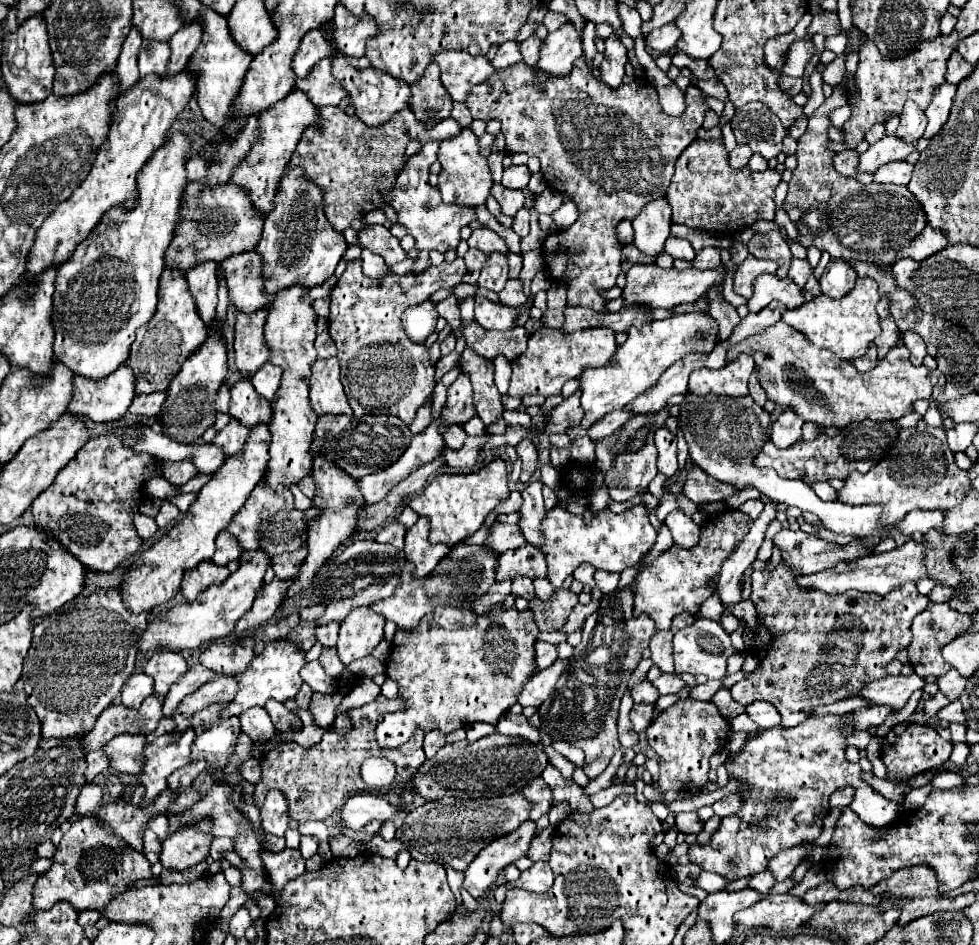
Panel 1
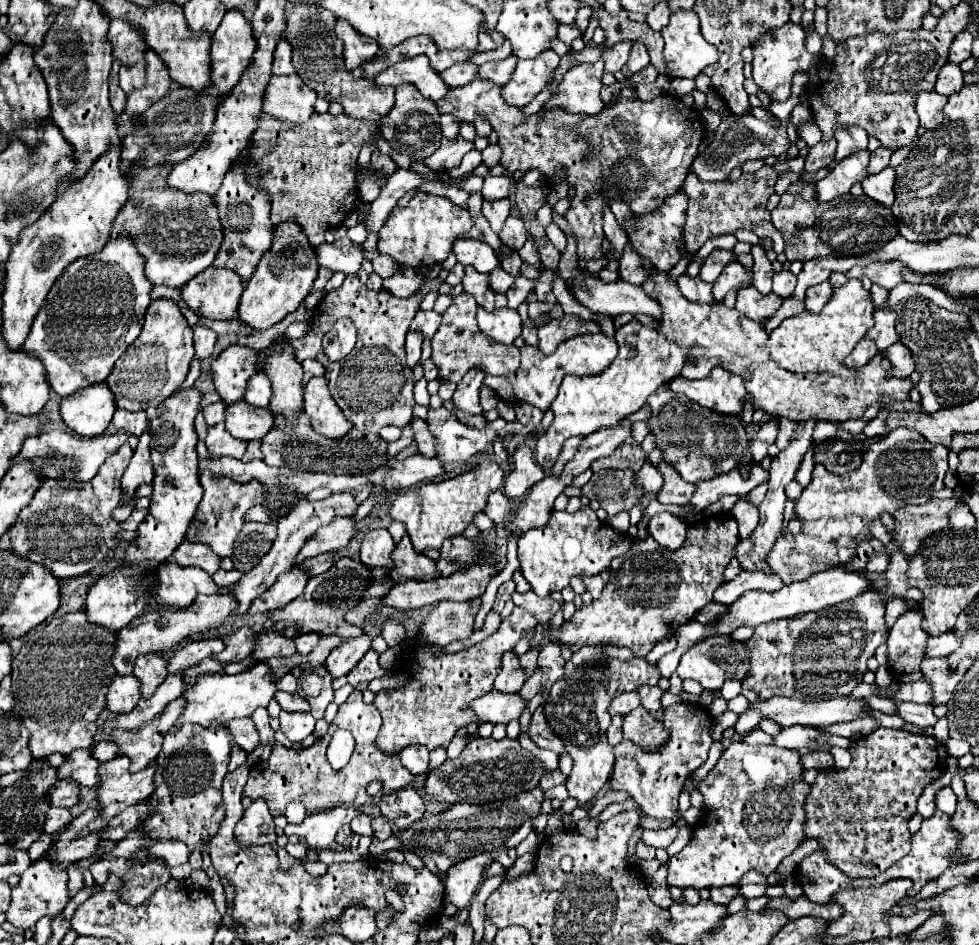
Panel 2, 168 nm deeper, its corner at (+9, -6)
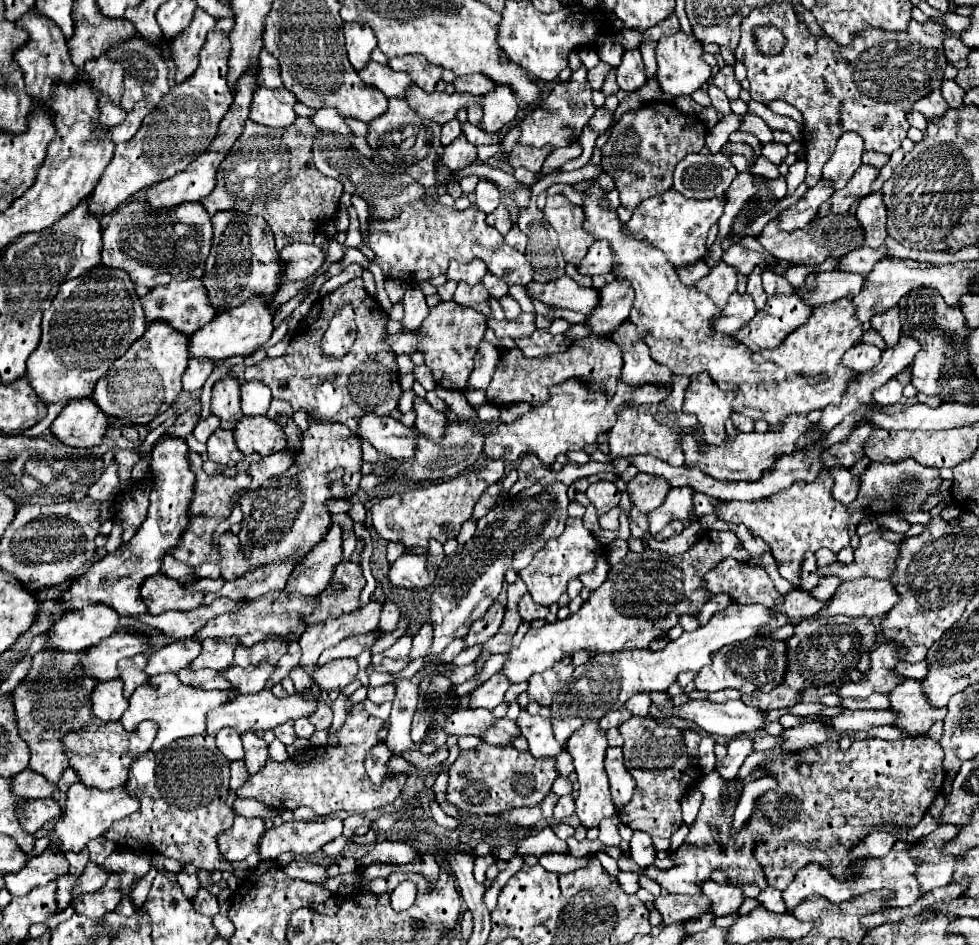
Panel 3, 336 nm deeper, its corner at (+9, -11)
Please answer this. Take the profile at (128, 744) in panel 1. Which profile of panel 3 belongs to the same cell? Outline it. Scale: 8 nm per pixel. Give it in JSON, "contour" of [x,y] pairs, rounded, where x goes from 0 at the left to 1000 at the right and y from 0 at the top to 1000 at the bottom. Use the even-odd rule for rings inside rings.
{"contour":[[[25,814],[20,820],[14,820],[14,837],[16,841],[37,846],[37,843],[53,843],[59,837],[59,831],[51,829],[45,820],[35,818],[33,814]]]}

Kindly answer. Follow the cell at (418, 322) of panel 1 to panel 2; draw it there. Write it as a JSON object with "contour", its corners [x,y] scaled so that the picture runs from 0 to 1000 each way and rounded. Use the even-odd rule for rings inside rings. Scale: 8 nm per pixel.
{"contour":[[[419,351],[415,356],[415,383],[419,389],[423,389],[429,383],[429,370],[431,370],[431,356],[427,351]]]}

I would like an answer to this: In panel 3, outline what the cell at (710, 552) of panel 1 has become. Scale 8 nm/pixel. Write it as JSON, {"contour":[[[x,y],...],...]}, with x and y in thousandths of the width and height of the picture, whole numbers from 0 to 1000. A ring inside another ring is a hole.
{"contour":[[[719,562],[713,572],[699,585],[695,587],[682,587],[678,583],[668,583],[662,577],[658,583],[650,585],[644,583],[633,596],[629,596],[621,604],[621,613],[617,615],[615,621],[603,628],[603,632],[594,638],[592,647],[582,651],[576,657],[568,659],[558,659],[554,666],[541,666],[537,674],[533,676],[531,683],[523,685],[517,691],[517,704],[513,706],[521,723],[531,723],[539,721],[541,714],[552,712],[562,708],[568,699],[586,693],[594,687],[605,689],[605,691],[623,691],[623,689],[641,689],[641,687],[662,687],[668,676],[680,674],[682,668],[693,661],[695,651],[711,651],[721,636],[727,632],[727,628],[721,623],[721,606],[731,600],[737,592],[746,587],[760,587],[760,594],[766,592],[764,583],[758,579],[756,570],[748,562]]]}

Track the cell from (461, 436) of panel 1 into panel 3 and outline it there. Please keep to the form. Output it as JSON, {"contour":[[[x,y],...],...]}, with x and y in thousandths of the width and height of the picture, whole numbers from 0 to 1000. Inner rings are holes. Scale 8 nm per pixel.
{"contour":[[[372,439],[368,443],[368,465],[376,465],[390,481],[400,486],[421,486],[427,477],[427,456],[400,441]]]}

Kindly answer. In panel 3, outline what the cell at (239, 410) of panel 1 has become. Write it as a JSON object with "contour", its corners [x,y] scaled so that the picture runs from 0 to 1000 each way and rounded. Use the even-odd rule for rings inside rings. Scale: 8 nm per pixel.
{"contour":[[[249,439],[239,452],[239,465],[247,479],[278,481],[292,473],[286,450],[270,439]]]}

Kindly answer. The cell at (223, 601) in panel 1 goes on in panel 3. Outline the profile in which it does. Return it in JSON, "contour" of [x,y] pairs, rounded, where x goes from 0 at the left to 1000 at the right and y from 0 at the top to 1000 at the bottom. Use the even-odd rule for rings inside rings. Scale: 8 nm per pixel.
{"contour":[[[118,668],[106,676],[106,680],[90,687],[90,693],[84,697],[84,706],[88,712],[98,716],[100,721],[110,721],[123,716],[121,699],[129,695],[137,695],[141,691],[151,691],[153,680],[145,672],[137,672],[133,668]]]}

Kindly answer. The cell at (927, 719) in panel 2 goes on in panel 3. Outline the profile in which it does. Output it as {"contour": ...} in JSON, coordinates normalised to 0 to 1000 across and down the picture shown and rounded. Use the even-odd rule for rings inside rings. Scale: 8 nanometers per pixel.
{"contour":[[[874,750],[874,752],[862,752],[856,759],[850,759],[844,767],[852,769],[854,774],[874,774],[874,771],[887,774],[889,769],[895,769],[895,767],[911,767],[911,763],[917,757],[919,754],[907,754],[907,750],[901,750],[901,752]]]}

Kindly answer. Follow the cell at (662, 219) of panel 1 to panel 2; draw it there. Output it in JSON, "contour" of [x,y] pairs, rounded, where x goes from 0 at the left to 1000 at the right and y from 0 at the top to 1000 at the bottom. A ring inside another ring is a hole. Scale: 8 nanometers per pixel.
{"contour":[[[644,260],[637,262],[637,269],[635,269],[635,273],[631,275],[631,279],[633,279],[633,284],[631,284],[633,296],[644,298],[644,301],[650,301],[650,303],[658,298],[660,290],[662,290],[664,284],[666,284],[664,275],[654,273]]]}

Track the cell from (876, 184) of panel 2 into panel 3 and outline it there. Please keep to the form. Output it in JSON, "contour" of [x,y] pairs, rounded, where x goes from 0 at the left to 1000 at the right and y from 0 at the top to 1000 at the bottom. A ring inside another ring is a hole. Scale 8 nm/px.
{"contour":[[[901,202],[889,204],[874,219],[874,230],[885,244],[885,261],[899,261],[905,253],[905,217],[901,208]]]}

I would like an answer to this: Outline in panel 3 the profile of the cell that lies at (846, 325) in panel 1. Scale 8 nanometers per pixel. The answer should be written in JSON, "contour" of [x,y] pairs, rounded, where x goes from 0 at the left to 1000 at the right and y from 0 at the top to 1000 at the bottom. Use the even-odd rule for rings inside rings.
{"contour":[[[862,314],[850,321],[831,325],[825,342],[809,350],[795,367],[776,371],[776,378],[801,388],[805,397],[829,397],[831,399],[831,397],[854,390],[860,382],[860,376],[870,365],[878,363],[880,354],[883,354],[883,344],[874,335],[874,325],[866,314]]]}

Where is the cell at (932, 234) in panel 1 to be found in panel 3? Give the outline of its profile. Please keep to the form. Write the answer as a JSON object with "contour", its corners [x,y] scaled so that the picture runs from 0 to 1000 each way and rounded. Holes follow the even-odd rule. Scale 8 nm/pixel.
{"contour":[[[848,287],[848,289],[836,289],[834,291],[834,308],[825,310],[819,304],[813,306],[813,310],[819,316],[827,316],[827,321],[834,325],[836,321],[850,321],[854,316],[876,312],[883,304],[883,293],[874,289],[862,289],[862,287]]]}

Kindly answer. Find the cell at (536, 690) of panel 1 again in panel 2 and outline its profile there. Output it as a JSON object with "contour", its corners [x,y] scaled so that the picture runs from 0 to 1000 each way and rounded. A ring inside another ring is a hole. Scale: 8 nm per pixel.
{"contour":[[[498,732],[496,737],[488,739],[478,747],[490,764],[503,764],[503,766],[519,766],[521,762],[529,762],[533,756],[533,749],[537,743],[525,732],[525,734],[513,734],[513,732]]]}

